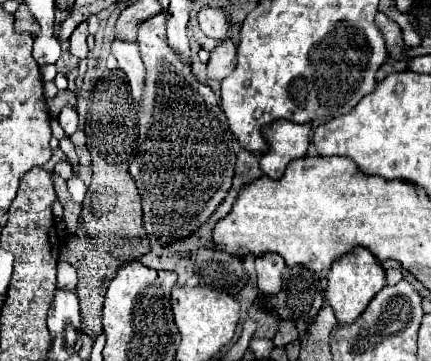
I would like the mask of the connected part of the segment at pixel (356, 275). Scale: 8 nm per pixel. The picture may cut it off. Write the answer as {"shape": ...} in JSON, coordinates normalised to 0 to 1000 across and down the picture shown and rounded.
{"shape":[[[821,687],[812,698],[803,698],[803,709],[789,709],[766,753],[761,753],[761,787],[756,787],[756,803],[752,803],[752,820],[756,831],[766,837],[780,881],[789,898],[812,898],[821,892],[840,864],[845,853],[854,848],[854,837],[896,792],[896,776],[891,776],[891,742],[882,737],[882,726],[854,698],[854,687]]]}

